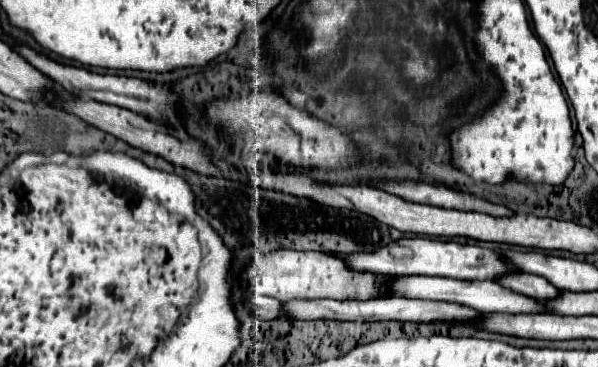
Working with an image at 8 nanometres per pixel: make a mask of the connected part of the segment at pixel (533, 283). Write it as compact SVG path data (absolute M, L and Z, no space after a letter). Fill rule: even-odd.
M514 272L512 276L502 276L498 280L498 284L506 286L514 292L538 298L538 300L552 300L554 296L560 294L560 290L554 288L546 278L536 276L536 274L528 274L528 272Z

